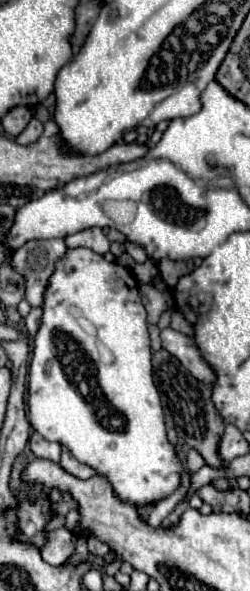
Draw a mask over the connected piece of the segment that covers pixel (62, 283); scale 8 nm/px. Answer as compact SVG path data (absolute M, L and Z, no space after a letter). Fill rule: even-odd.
M69 249L67 255L57 261L57 269L49 279L41 329L33 343L26 402L33 429L47 441L61 443L77 461L107 477L119 501L143 509L167 499L181 485L183 463L167 439L163 407L153 383L145 307L137 291L137 281L129 269L105 261L91 249ZM101 347L113 353L115 361L111 365L99 359Z

